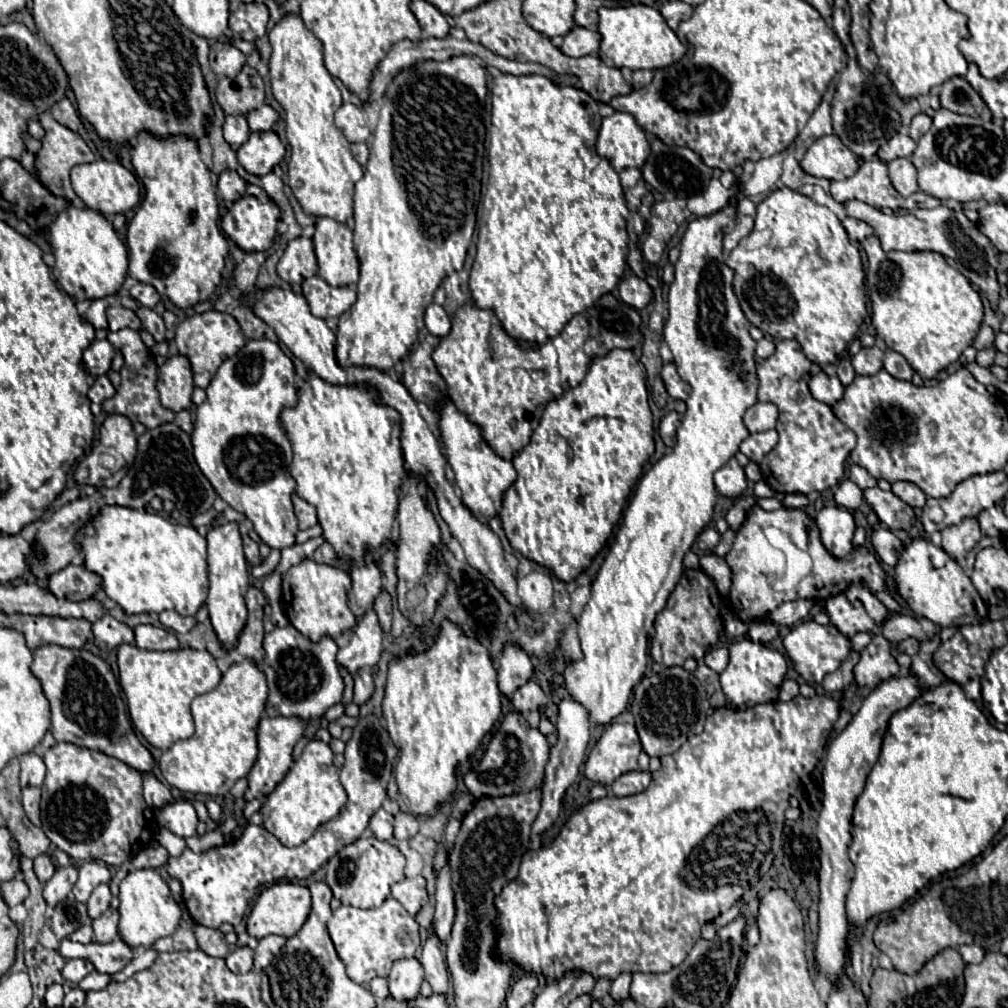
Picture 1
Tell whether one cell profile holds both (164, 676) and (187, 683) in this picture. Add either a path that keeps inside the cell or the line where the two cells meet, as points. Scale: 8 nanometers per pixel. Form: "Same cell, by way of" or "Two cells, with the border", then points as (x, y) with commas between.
Same cell, by way of (180, 682)

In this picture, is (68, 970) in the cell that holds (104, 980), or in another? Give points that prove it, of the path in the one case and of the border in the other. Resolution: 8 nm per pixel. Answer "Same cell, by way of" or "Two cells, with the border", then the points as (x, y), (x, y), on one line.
Two cells, with the border (78, 985), (87, 975), (89, 975), (89, 973), (92, 973), (96, 970)

